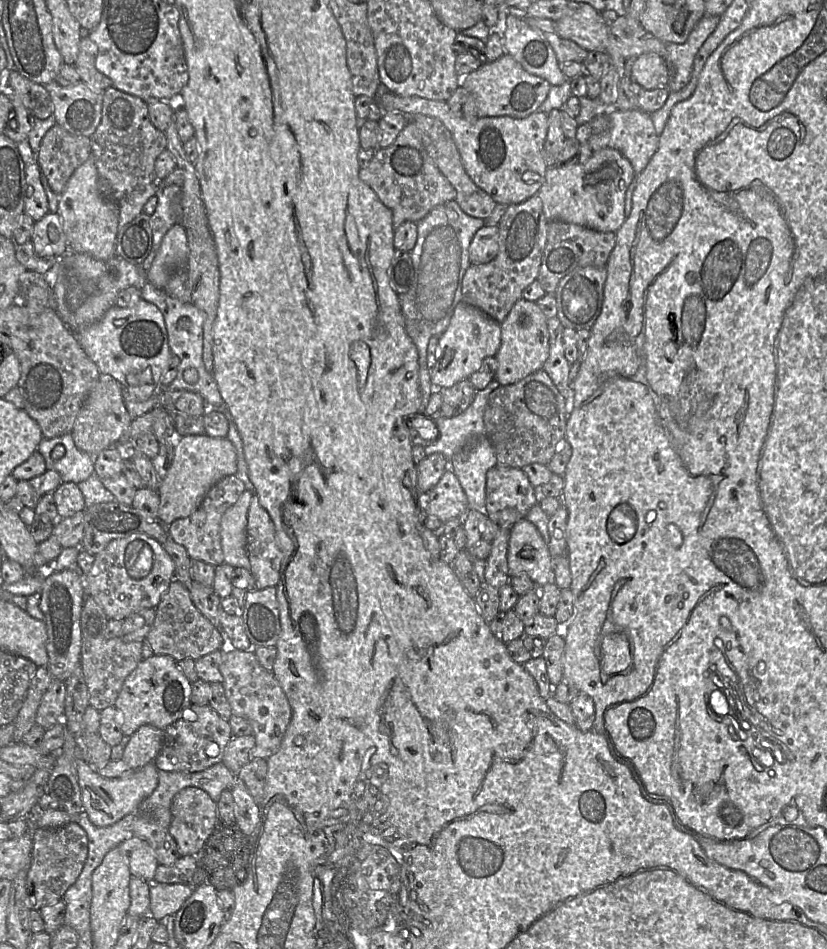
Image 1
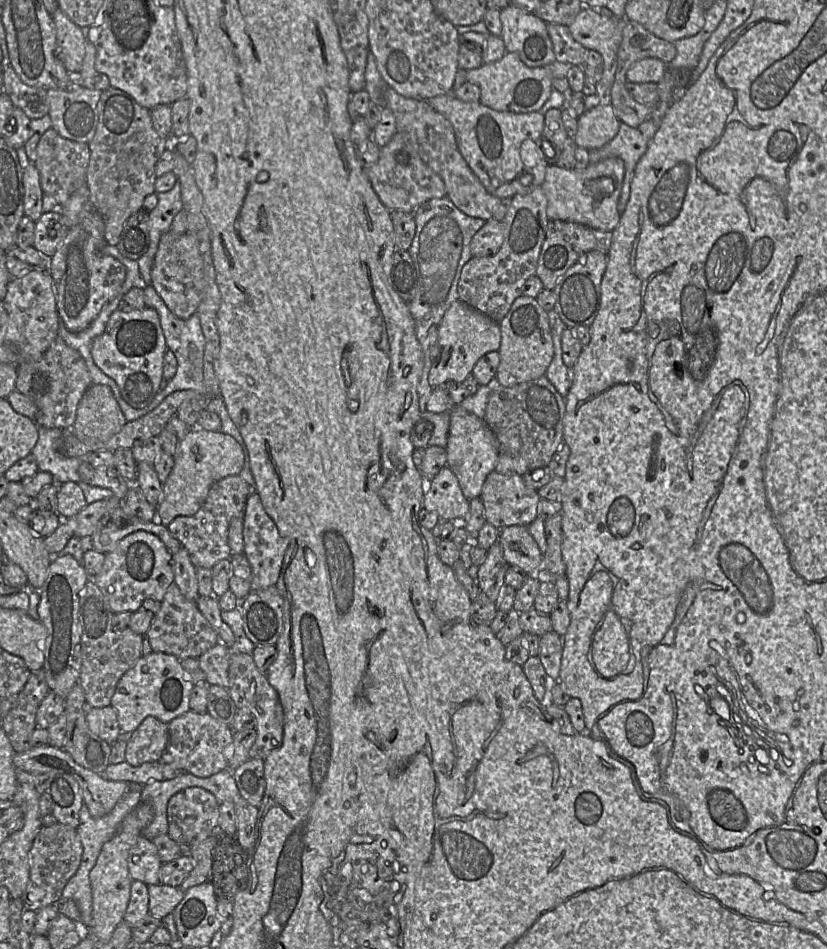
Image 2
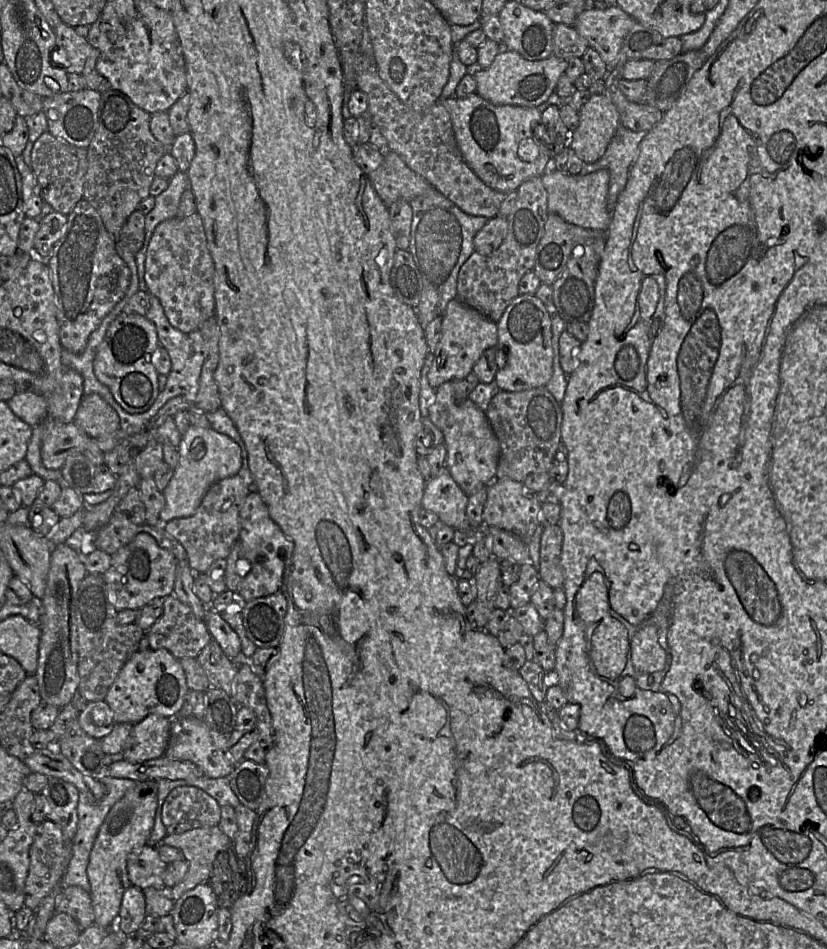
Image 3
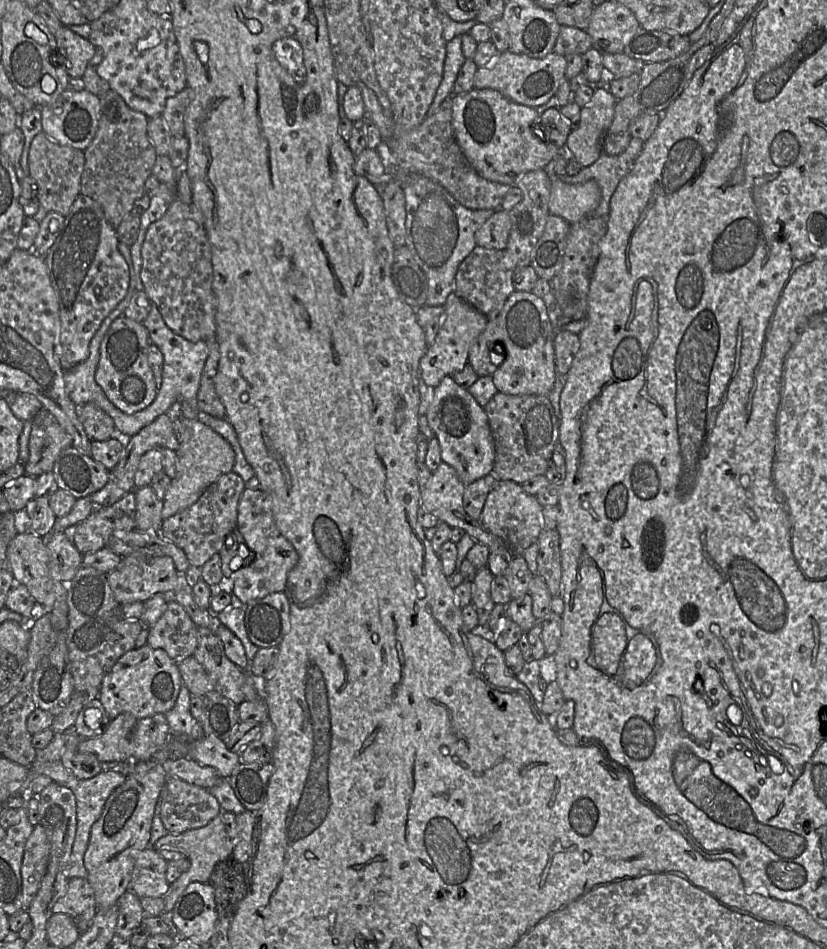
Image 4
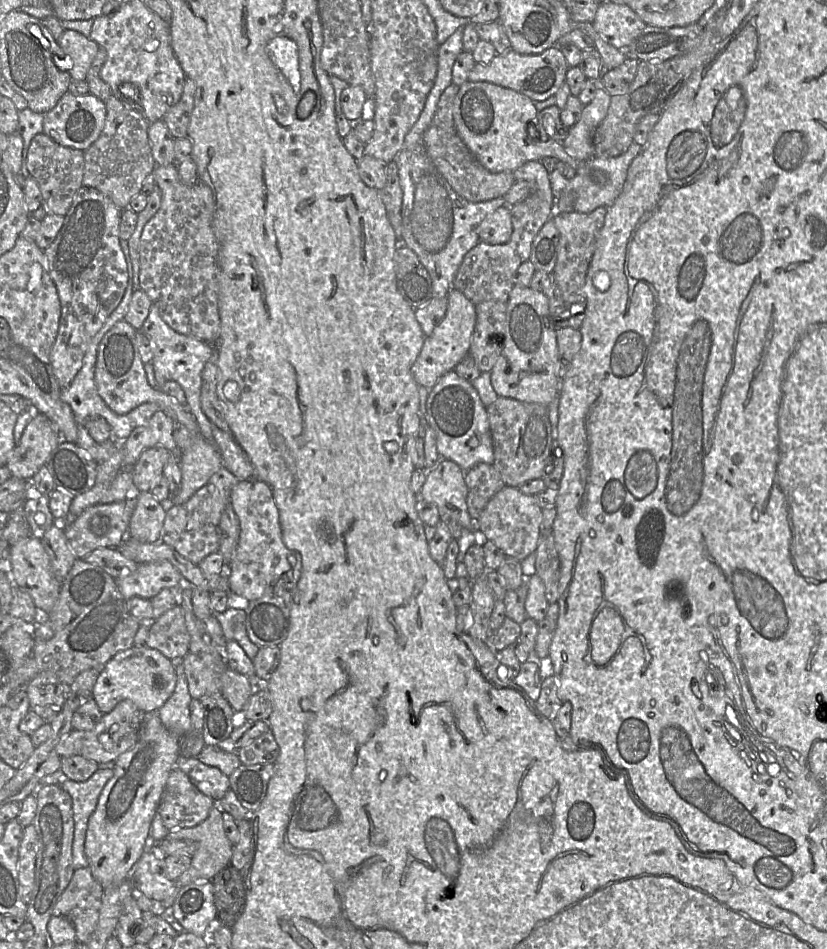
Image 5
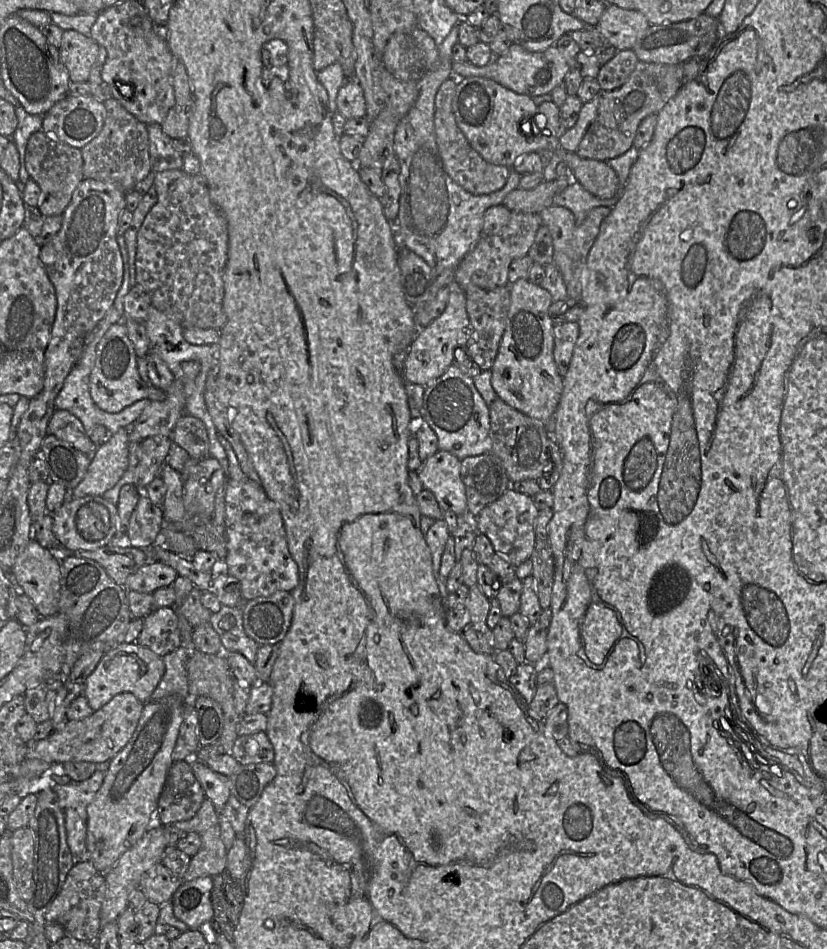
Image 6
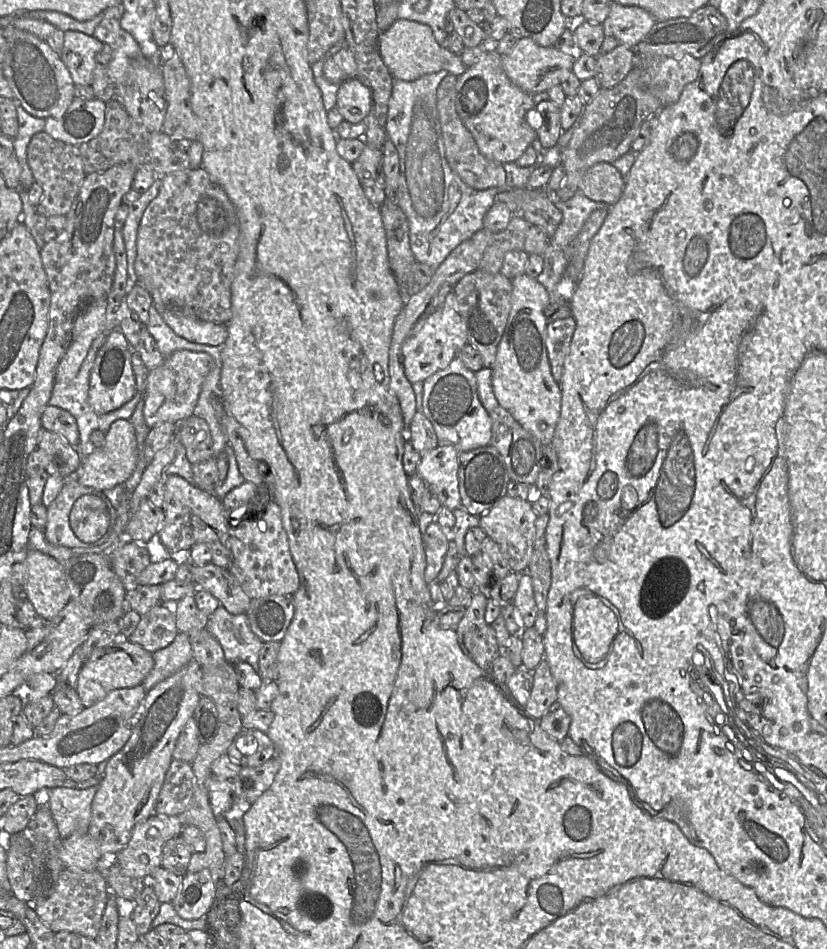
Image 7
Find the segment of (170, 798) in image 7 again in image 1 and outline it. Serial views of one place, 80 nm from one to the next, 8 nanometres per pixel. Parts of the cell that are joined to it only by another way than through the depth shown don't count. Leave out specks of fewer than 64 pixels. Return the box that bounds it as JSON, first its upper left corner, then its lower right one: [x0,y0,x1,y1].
[169,787,218,856]

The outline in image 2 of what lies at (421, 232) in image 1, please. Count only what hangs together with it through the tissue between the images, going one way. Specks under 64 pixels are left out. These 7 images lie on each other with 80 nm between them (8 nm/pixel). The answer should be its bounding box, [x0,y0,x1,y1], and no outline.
[408,196,485,412]

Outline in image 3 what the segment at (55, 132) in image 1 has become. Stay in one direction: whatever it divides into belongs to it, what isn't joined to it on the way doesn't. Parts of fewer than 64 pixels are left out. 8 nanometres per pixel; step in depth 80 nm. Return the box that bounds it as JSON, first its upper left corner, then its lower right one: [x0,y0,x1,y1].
[31,131,87,215]

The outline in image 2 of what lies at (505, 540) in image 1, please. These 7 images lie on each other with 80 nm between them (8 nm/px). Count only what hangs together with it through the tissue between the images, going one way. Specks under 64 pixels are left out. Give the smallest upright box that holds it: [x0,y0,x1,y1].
[477,540,509,602]

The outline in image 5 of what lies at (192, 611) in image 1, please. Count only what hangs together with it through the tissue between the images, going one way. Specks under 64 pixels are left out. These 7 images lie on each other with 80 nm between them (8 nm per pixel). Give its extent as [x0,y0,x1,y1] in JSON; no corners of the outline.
[144,605,190,661]

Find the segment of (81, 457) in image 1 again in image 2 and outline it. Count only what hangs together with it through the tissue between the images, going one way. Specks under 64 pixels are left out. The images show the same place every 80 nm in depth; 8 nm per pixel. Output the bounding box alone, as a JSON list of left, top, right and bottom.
[31,426,83,484]

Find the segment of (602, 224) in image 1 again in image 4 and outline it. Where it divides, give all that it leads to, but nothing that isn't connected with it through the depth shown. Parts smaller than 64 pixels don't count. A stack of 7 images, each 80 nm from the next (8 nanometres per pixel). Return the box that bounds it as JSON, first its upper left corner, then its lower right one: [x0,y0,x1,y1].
[549,176,601,223]

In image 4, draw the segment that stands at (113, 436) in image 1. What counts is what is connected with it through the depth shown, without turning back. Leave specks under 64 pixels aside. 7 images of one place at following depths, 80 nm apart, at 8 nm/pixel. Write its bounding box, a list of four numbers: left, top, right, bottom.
[77,403,116,441]

